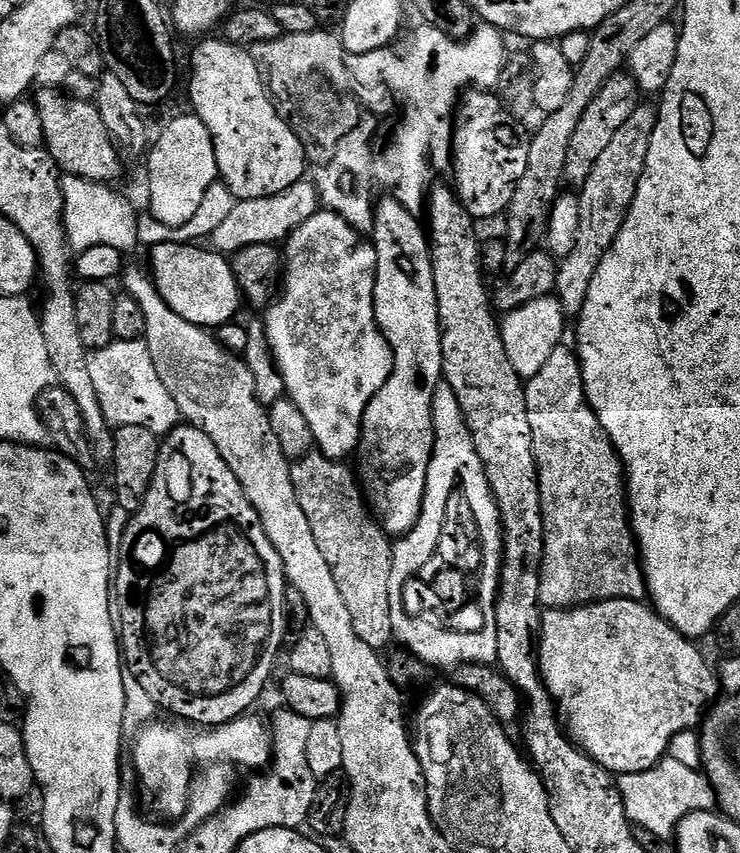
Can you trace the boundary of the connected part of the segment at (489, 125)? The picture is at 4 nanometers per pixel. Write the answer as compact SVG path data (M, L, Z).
M468 90L463 93L459 98L459 107L455 110L455 128L452 134L452 155L451 155L451 171L456 171L456 184L454 183L454 191L460 197L462 206L472 216L473 221L481 222L480 220L492 220L495 216L498 218L503 217L508 207L510 200L514 197L515 187L518 186L519 179L525 173L527 158L529 157L529 133L524 133L520 129L521 121L513 116L511 112L505 108L504 104L500 101L500 97L493 94L488 90Z

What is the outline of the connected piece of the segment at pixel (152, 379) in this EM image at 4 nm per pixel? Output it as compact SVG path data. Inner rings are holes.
M115 339L110 346L95 349L88 357L88 365L98 394L98 406L102 406L102 414L113 429L142 426L142 430L150 430L157 438L163 438L180 427L178 402L170 398L170 390L166 390L162 378L158 378L154 358L150 358L150 350L143 340Z

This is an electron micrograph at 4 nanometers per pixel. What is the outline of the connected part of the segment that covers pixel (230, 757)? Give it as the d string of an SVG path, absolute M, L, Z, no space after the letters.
M245 714L238 720L231 720L211 730L197 731L200 732L197 736L187 736L182 729L171 728L161 722L153 722L139 729L134 736L136 745L132 748L130 764L136 770L138 800L143 811L168 822L179 821L188 809L188 794L192 791L196 764L231 764L241 769L263 769L273 755L270 728L265 721L263 724L258 717L252 715Z

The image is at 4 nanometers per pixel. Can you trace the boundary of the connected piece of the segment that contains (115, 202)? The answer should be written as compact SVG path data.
M65 175L60 182L64 199L64 229L68 232L69 245L77 253L94 246L112 246L120 253L129 254L140 240L140 220L136 208L124 196L115 192L115 187L98 180L83 180Z

